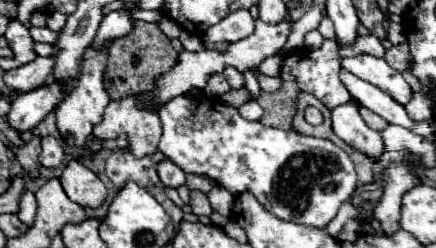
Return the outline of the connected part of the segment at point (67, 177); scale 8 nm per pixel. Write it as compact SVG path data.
M72 159L66 165L60 179L62 179L62 187L64 187L66 195L72 201L80 203L82 207L96 209L106 201L104 183L88 167L84 167L78 159Z

